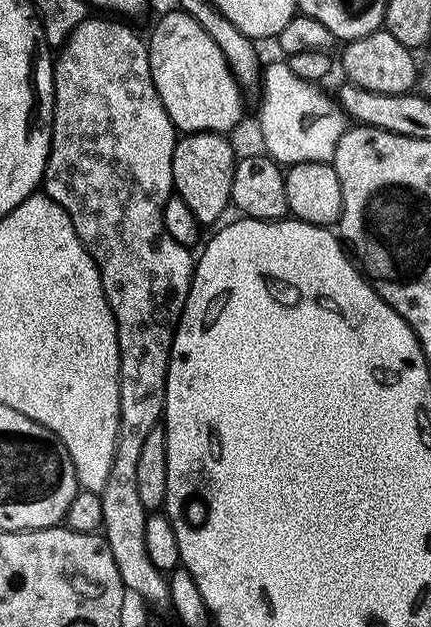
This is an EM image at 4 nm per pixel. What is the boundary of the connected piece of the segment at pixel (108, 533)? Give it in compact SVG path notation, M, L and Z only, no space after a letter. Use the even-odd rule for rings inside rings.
M86 16L75 31L66 39L64 45L60 46L53 62L53 134L49 140L49 158L45 164L45 176L43 178L43 192L46 197L50 197L71 219L75 227L75 235L85 244L85 249L93 256L93 261L97 264L97 270L101 273L101 286L107 295L107 303L115 315L117 324L117 338L119 339L119 431L117 432L117 446L115 447L115 459L111 463L111 475L107 475L107 483L100 493L103 503L103 519L101 520L101 529L107 547L111 547L111 555L115 555L115 567L119 567L119 579L123 579L126 590L130 594L138 593L149 605L154 605L157 609L168 610L169 604L169 583L166 574L151 563L151 558L147 556L147 539L143 539L145 530L145 518L147 511L143 507L143 502L139 500L139 486L135 479L139 464L139 454L143 448L143 443L147 439L147 434L151 430L158 428L162 424L165 415L165 388L167 387L167 367L169 366L169 356L173 346L173 336L177 330L177 325L181 322L181 312L187 303L189 288L193 282L193 267L195 257L186 246L175 243L171 235L167 235L167 227L163 223L163 211L170 197L174 196L173 176L171 175L171 159L175 155L175 147L179 136L178 130L174 129L167 111L163 107L163 99L155 91L155 83L151 79L151 63L149 62L148 44L132 29L129 25L124 25L124 20L113 19L117 21L104 21L101 17Z

